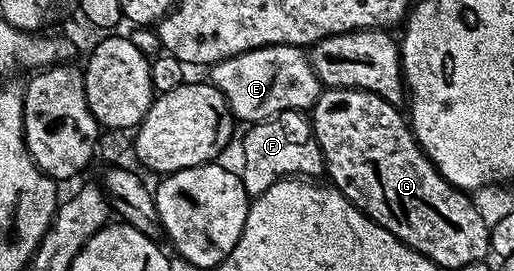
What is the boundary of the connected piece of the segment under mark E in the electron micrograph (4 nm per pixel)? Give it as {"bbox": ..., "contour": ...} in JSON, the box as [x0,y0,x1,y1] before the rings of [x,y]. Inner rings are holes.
{"bbox":[210,45,322,122],"contour":[[[267,45],[211,66],[210,84],[218,87],[237,122],[267,121],[288,110],[308,111],[322,92],[309,54],[298,45]]]}

